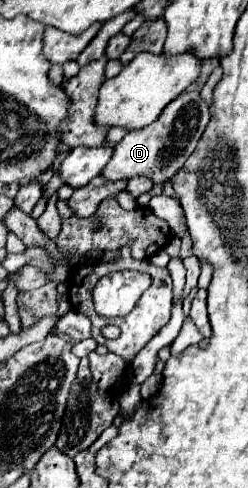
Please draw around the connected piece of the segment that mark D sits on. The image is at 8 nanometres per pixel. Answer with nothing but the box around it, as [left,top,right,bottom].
[103,91,209,185]

